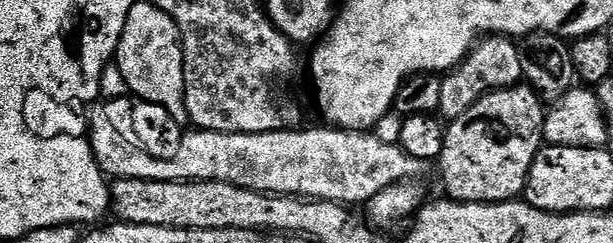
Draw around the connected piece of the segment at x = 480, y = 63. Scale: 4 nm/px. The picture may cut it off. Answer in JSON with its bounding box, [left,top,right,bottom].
[440,36,524,121]

